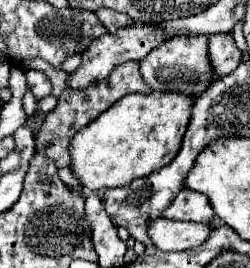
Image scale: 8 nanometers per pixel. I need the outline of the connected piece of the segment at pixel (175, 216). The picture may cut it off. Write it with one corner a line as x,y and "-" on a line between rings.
181,189
173,203
161,213
163,219
173,221
193,221
193,223
213,223
215,211
203,193

